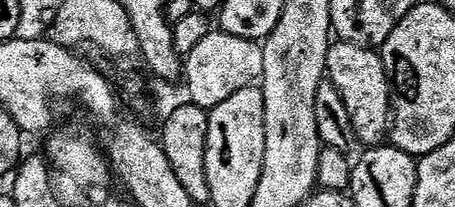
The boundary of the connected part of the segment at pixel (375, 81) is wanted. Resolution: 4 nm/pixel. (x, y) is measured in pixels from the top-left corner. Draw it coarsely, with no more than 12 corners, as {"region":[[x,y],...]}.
{"region":[[329,44],[326,77],[356,141],[389,132],[392,90],[379,52]]}

